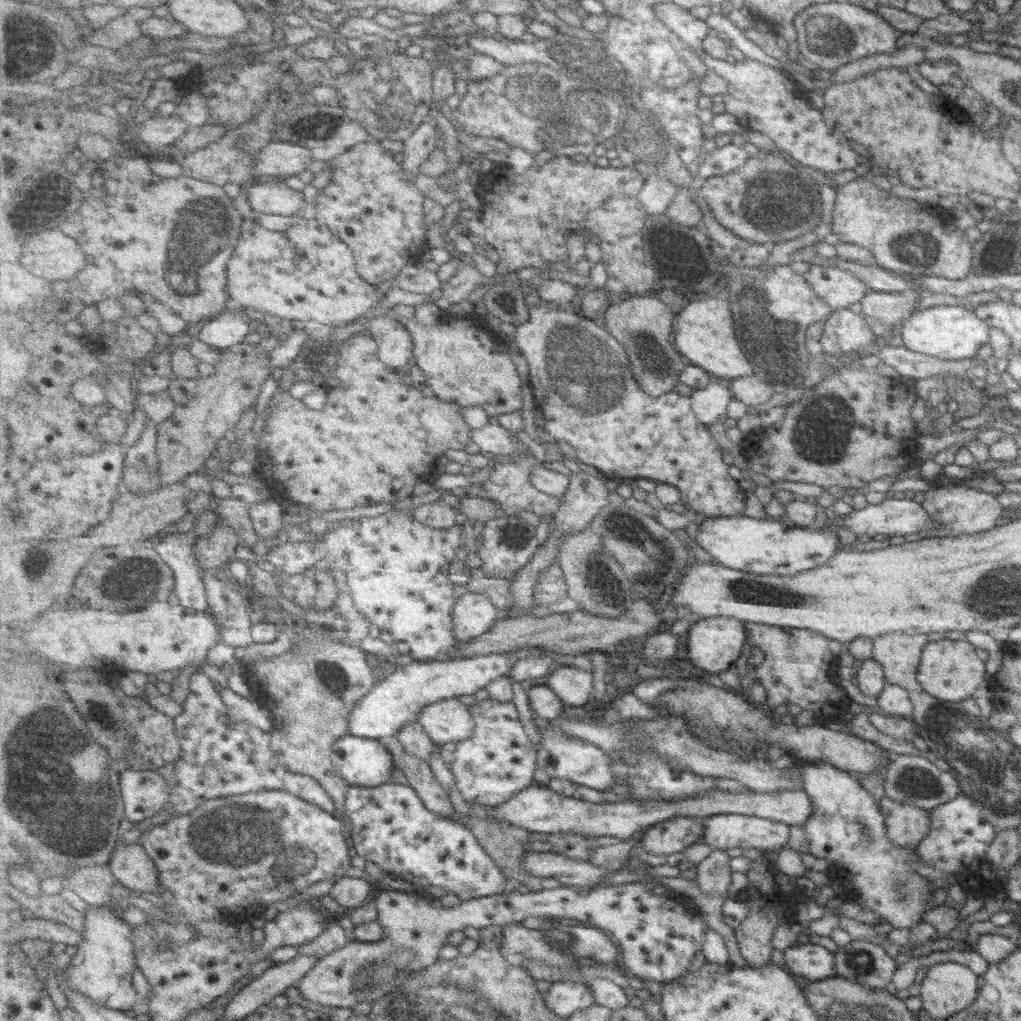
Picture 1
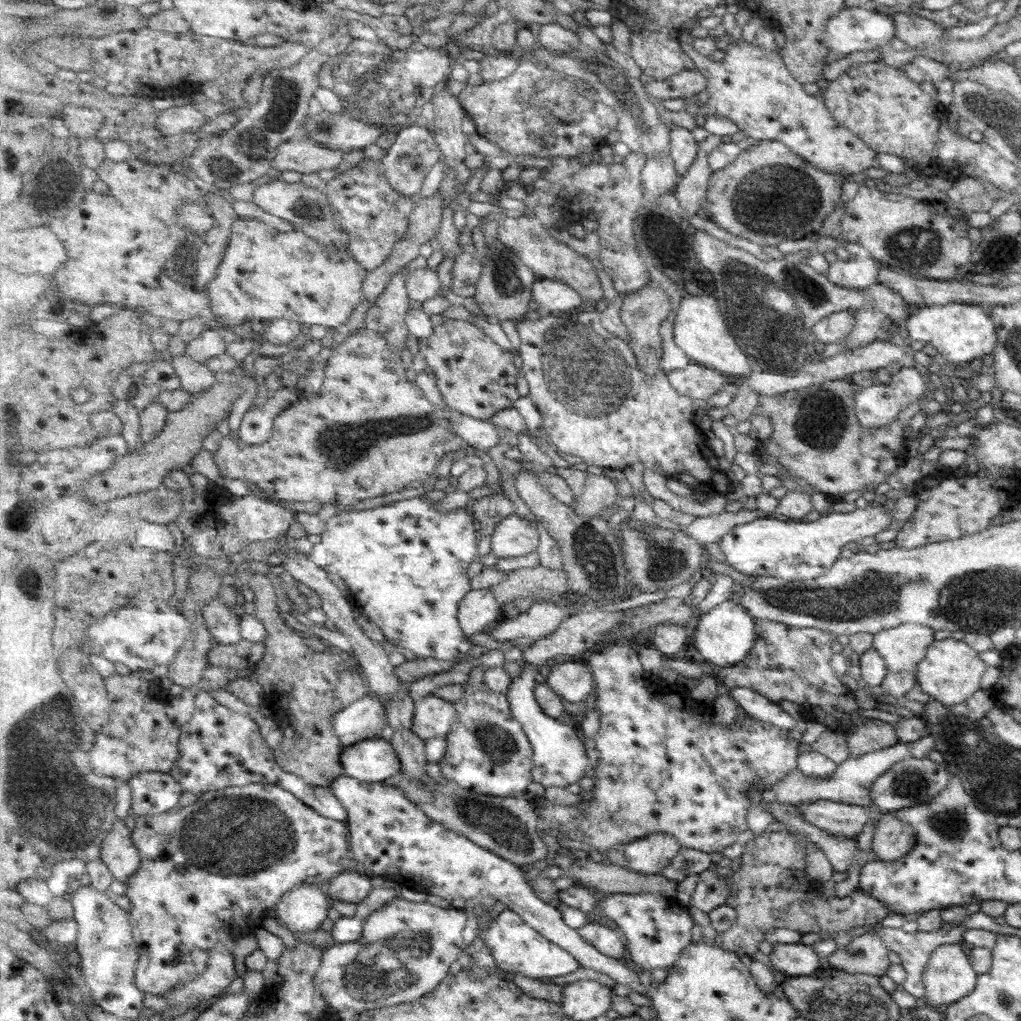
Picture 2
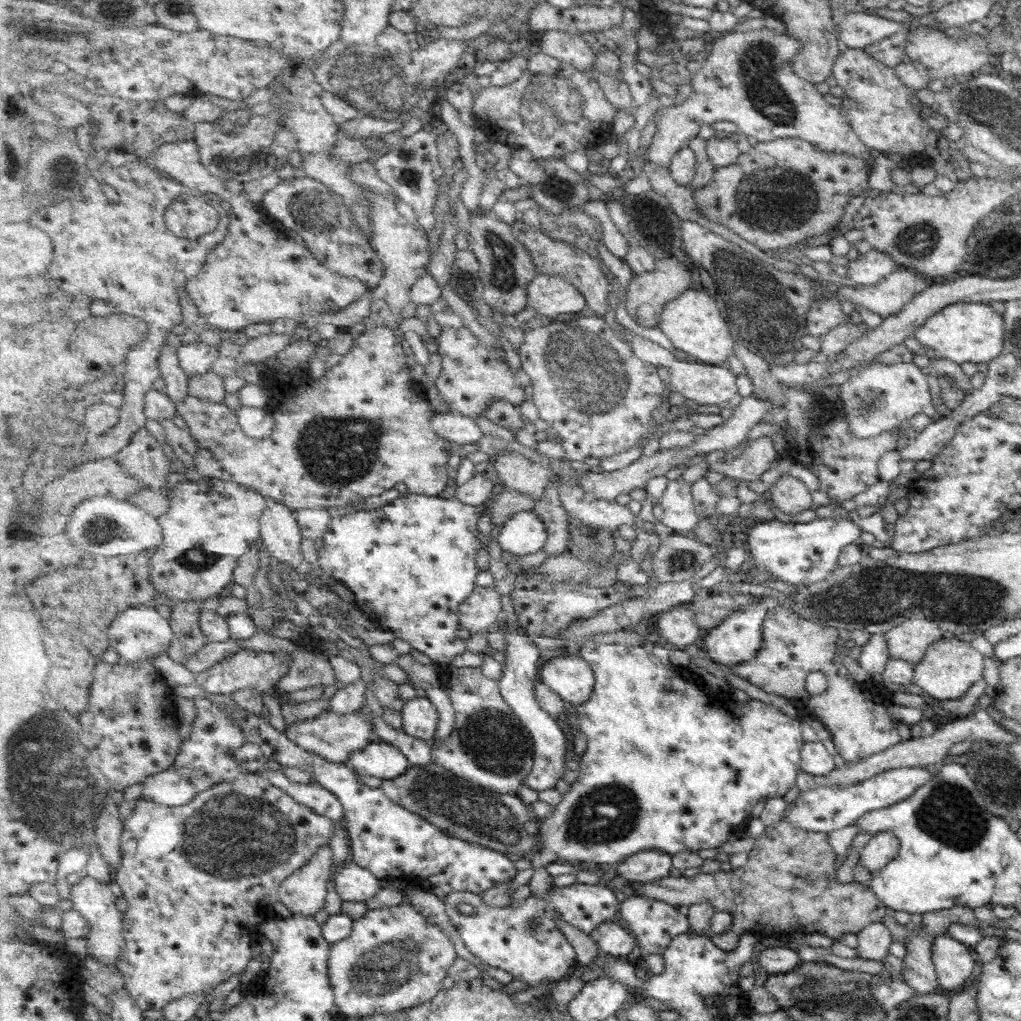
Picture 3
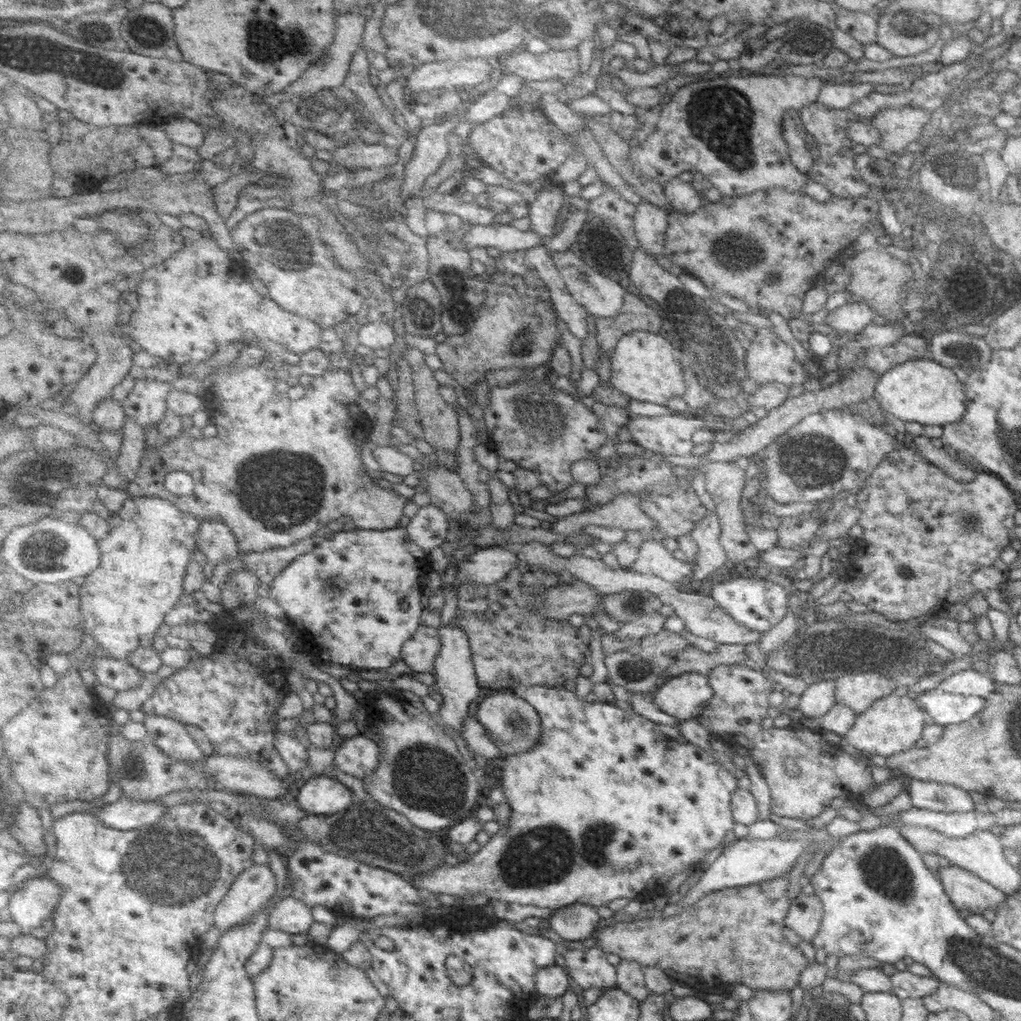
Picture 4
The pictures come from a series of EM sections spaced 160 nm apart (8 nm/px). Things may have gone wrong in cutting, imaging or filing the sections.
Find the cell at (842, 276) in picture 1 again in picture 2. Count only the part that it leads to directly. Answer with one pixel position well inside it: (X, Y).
(850, 275)

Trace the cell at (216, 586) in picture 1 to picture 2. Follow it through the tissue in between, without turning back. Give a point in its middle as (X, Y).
(226, 626)

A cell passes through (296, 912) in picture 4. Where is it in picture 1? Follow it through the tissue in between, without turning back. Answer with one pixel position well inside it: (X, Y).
(353, 892)

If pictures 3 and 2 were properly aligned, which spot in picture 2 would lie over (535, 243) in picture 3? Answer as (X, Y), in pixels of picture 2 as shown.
(535, 243)

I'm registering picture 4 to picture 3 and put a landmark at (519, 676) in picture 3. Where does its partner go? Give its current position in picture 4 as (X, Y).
(460, 717)

